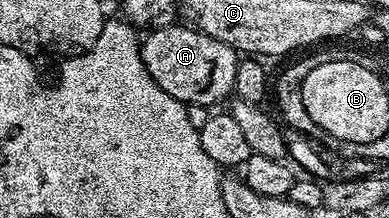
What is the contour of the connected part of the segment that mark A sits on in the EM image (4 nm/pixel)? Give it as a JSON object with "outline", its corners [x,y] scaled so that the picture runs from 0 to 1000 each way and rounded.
{"outline":[[[455,101],[424,128],[393,128],[368,170],[360,211],[360,289],[380,330],[380,362],[396,372],[401,394],[422,417],[442,463],[465,482],[486,486],[506,477],[532,500],[545,477],[566,477],[589,436],[599,436],[607,399],[607,303],[612,243],[604,220],[591,216],[581,193],[560,193],[560,174],[540,174],[527,147],[517,147],[501,119],[481,106]]]}

